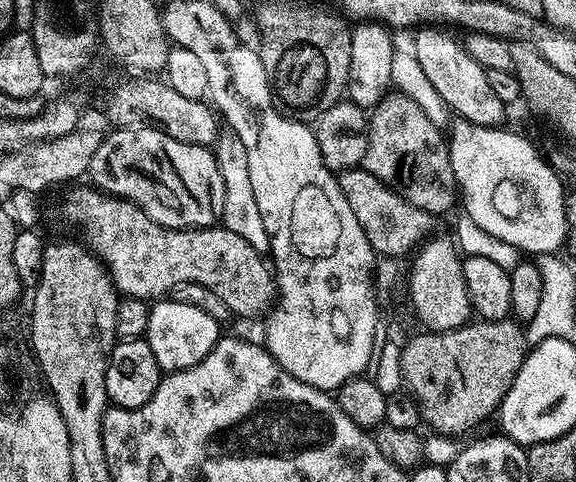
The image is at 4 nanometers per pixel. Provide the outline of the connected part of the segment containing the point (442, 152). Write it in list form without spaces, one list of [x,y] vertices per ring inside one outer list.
[[[399,94],[393,95],[393,97],[393,100],[385,99],[371,113],[368,125],[368,149],[362,167],[370,174],[374,174],[374,178],[378,178],[385,186],[393,188],[399,196],[406,198],[406,202],[433,214],[448,212],[452,208],[452,203],[457,203],[458,189],[452,163],[448,157],[445,133],[443,136],[440,133],[443,131],[430,122],[430,118],[426,118],[426,114],[422,114],[422,110],[418,110],[418,102]]]

